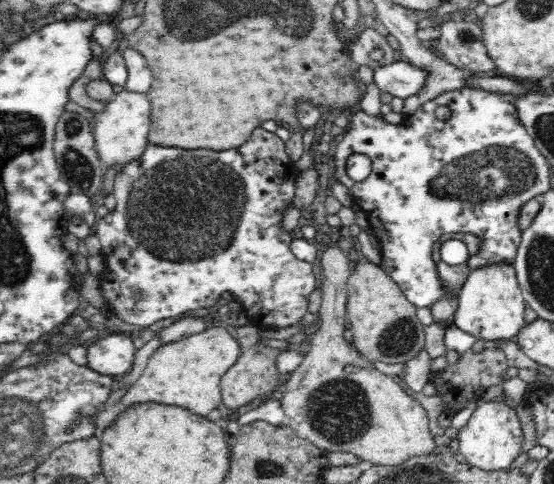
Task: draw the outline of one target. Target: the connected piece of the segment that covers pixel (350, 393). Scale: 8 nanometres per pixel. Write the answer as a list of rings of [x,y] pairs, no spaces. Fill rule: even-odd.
[[[325,242],[323,244],[321,263],[323,268],[323,286],[321,289],[322,302],[320,310],[317,313],[317,315],[320,316],[320,325],[311,338],[311,350],[305,355],[303,363],[301,363],[301,365],[299,365],[295,371],[290,373],[290,377],[288,377],[288,380],[285,383],[285,392],[279,397],[283,411],[288,417],[287,424],[296,432],[299,437],[310,441],[313,445],[316,445],[321,449],[325,449],[327,452],[339,451],[352,453],[353,455],[360,457],[362,461],[371,461],[371,463],[373,463],[375,466],[401,465],[401,463],[405,463],[414,459],[417,457],[417,455],[432,454],[433,451],[435,451],[437,444],[435,444],[435,440],[433,439],[434,436],[429,430],[429,417],[427,416],[427,412],[425,412],[423,406],[421,406],[421,403],[417,402],[417,400],[415,400],[412,396],[409,396],[403,390],[403,388],[401,388],[401,386],[399,386],[399,384],[393,380],[392,376],[388,376],[381,373],[381,371],[377,371],[373,363],[371,363],[367,358],[364,358],[353,346],[353,344],[349,344],[343,336],[343,331],[346,330],[345,314],[346,303],[348,300],[347,280],[352,272],[352,267],[349,267],[350,264],[349,259],[347,258],[347,253],[341,250],[335,242]]]

